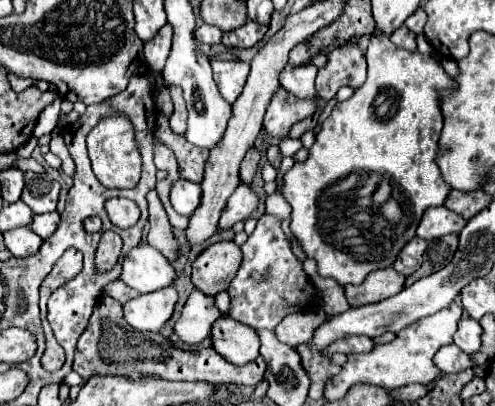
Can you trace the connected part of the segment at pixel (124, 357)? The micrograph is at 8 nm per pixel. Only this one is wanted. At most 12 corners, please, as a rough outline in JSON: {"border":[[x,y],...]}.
{"border":[[101,296],[73,370],[211,384],[257,384],[265,362],[235,366],[215,348],[181,350],[137,332]]}

